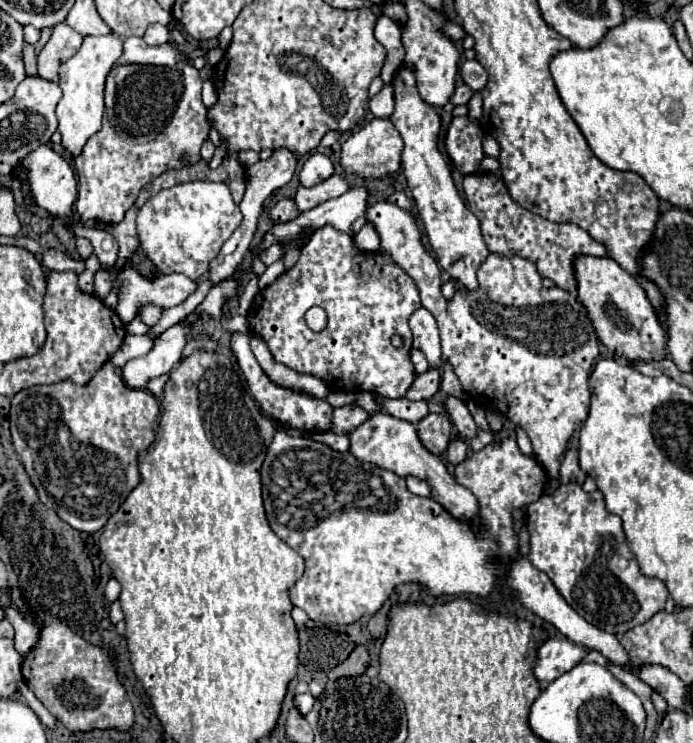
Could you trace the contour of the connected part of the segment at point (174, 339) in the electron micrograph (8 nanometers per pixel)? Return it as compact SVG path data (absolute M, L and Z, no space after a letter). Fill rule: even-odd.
M180 323L164 331L144 357L130 359L122 367L124 383L132 389L146 389L152 379L170 373L182 359L182 349L188 341L192 327L194 327L192 323L190 325Z

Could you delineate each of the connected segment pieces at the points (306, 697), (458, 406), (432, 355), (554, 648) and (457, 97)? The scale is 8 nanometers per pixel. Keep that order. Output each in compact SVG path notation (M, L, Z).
M307 692L305 694L296 695L294 698L294 705L302 715L306 715L311 711L315 701L316 699L311 695L311 693Z
M448 397L446 409L448 409L448 413L450 413L450 417L452 417L452 421L454 421L454 425L456 425L458 433L460 433L460 437L474 439L478 435L478 425L474 423L474 419L472 419L472 415L466 409L466 405L464 405L462 399Z
M424 307L414 311L414 315L410 317L410 329L414 335L414 349L420 349L426 355L430 367L442 369L444 359L440 347L440 331L430 311L426 311Z
M548 639L536 653L532 673L538 681L554 681L584 659L586 649L568 639Z
M462 85L462 87L458 87L454 91L450 103L454 103L454 105L466 105L470 101L470 97L472 97L472 89L468 85Z

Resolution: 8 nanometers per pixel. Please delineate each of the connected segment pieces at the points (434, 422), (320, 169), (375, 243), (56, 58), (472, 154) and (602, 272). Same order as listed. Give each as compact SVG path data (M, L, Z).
M430 413L426 415L418 425L418 437L422 441L422 445L434 453L434 455L442 455L450 443L450 435L452 435L452 423L444 413Z
M314 153L302 165L302 171L300 171L298 179L300 179L302 187L314 187L314 185L318 185L320 181L324 181L332 175L334 175L332 161L322 153Z
M366 223L358 235L354 235L354 243L360 251L378 251L380 249L380 235L376 233L374 225L372 223Z
M66 23L54 27L48 43L38 55L38 75L46 81L58 83L58 67L78 51L82 39L84 37L78 35L74 29L66 27Z
M454 117L446 133L446 151L462 175L478 173L482 151L482 131L468 117Z
M580 255L574 261L578 279L578 301L586 307L598 339L614 355L624 357L628 363L662 361L668 357L668 337L656 309L652 307L642 285L626 273L614 259L598 259Z

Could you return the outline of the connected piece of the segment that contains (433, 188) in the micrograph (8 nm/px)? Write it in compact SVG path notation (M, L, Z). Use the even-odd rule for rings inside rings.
M402 65L392 79L392 89L394 89L396 109L390 117L390 121L404 139L404 151L402 151L404 177L406 177L408 189L414 195L418 215L422 217L422 221L426 225L426 235L430 239L430 245L436 253L440 267L446 273L450 273L456 281L464 283L468 289L476 289L478 287L476 269L484 263L484 259L490 255L490 251L482 239L478 217L466 209L466 205L460 199L458 189L452 181L450 165L438 151L440 117L428 103L422 103L418 89L416 89L414 67Z

